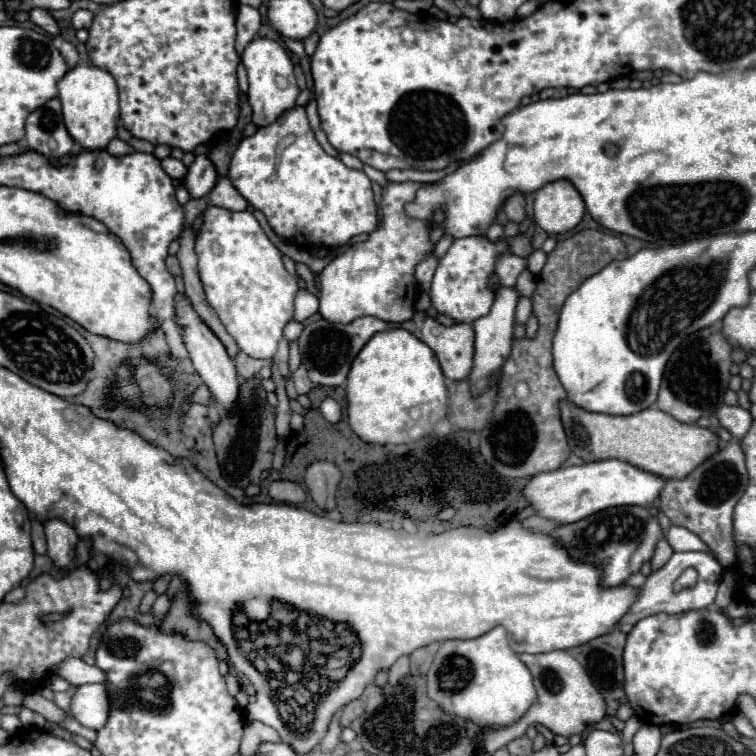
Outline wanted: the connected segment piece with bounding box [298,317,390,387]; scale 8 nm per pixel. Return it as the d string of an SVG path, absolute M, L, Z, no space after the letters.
M360 317L348 325L334 325L326 319L318 319L304 327L298 345L302 355L302 367L306 367L308 377L316 385L324 387L342 387L346 383L350 365L354 357L360 353L360 349L368 343L368 339L378 331L388 331L390 323L376 319L376 317Z

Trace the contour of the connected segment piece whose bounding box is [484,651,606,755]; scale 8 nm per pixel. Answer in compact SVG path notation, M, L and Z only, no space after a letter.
M550 651L550 653L538 653L538 655L522 653L520 659L534 677L534 687L536 687L538 697L536 697L536 703L532 703L532 707L520 717L520 721L516 721L510 727L504 727L504 729L488 729L484 733L484 749L490 755L496 749L506 747L512 739L524 735L526 729L536 723L542 723L556 735L570 737L574 733L582 733L588 725L604 719L606 703L604 703L602 695L592 685L584 667L568 651Z

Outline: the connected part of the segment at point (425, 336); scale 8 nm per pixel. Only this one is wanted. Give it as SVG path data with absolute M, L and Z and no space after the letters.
M426 317L422 325L422 341L436 353L442 373L452 381L462 381L472 371L474 357L474 329L470 323L454 323L452 327L444 327L434 317Z

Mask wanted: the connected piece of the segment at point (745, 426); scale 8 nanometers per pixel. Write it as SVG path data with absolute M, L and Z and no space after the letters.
M720 405L718 411L716 411L716 417L718 417L720 425L722 425L726 431L730 431L736 439L742 439L742 435L746 435L748 429L750 429L750 425L752 425L752 415L750 415L750 411L742 409L742 407L738 407L738 405L734 405L734 407L730 407L730 405Z

